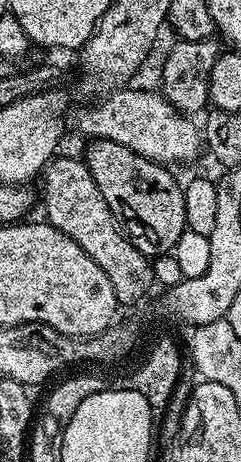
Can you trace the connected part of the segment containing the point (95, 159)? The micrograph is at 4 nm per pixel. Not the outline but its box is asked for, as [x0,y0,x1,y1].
[84,139,187,250]

